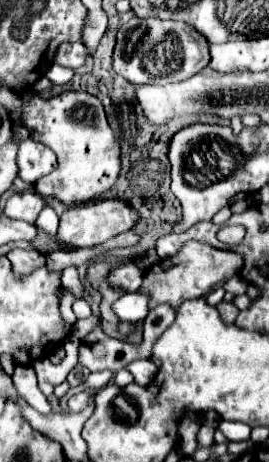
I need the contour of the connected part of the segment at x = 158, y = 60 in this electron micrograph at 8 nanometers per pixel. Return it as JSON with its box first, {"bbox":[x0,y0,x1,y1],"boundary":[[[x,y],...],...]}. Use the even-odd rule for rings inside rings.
{"bbox":[113,16,207,86],"boundary":[[[133,16],[117,32],[117,44],[113,50],[113,70],[137,86],[181,82],[207,66],[207,48],[207,40],[203,40],[199,32],[195,32],[183,22]]]}

